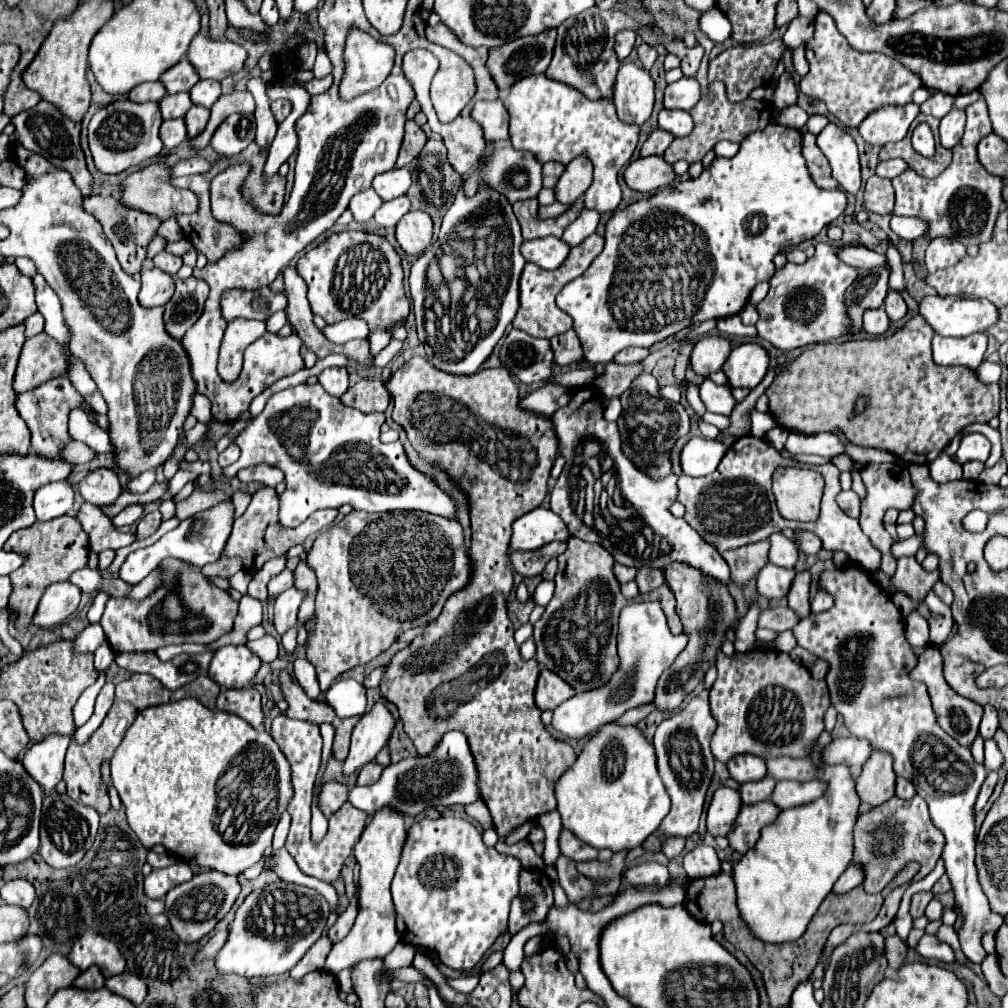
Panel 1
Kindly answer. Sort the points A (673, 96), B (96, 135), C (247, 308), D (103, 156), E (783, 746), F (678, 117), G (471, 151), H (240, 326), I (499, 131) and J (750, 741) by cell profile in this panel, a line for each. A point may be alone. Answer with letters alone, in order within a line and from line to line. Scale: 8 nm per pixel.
A
B D
C
E J
F
G
H
I

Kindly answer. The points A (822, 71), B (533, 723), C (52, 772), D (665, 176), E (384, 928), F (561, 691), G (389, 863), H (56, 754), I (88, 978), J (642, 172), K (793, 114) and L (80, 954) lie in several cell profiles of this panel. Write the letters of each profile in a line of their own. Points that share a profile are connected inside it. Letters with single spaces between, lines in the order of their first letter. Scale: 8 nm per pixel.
A
B
C H
D J
E G
F
I
K
L

